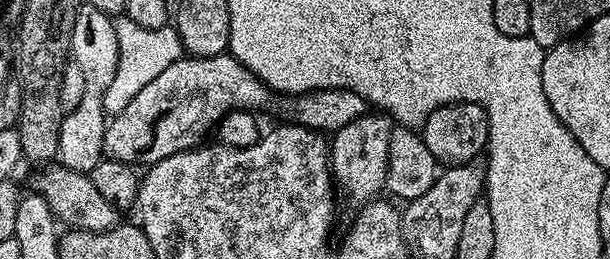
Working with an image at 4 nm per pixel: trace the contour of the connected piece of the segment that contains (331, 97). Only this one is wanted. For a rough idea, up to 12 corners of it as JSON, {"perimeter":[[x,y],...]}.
{"perimeter":[[229,52],[169,64],[106,123],[102,153],[150,168],[229,111],[273,105],[327,136],[369,110],[349,88],[276,97]]}

